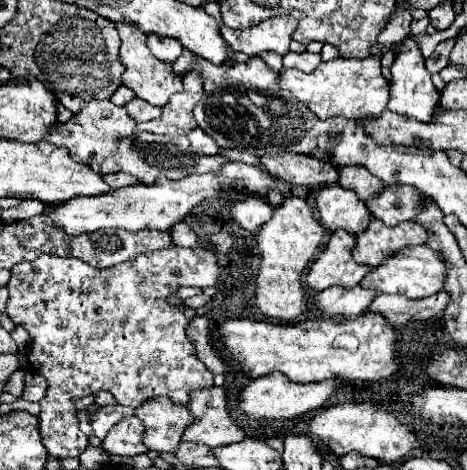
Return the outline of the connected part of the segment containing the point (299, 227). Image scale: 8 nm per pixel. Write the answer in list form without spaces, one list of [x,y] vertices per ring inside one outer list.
[[[289,196],[283,200],[281,206],[273,210],[273,216],[269,222],[261,224],[255,232],[255,242],[259,250],[259,274],[257,274],[257,306],[259,310],[273,322],[293,322],[297,320],[305,310],[309,292],[305,292],[301,276],[307,264],[317,256],[319,246],[323,244],[325,228],[317,218],[313,216],[309,204],[301,198]]]

